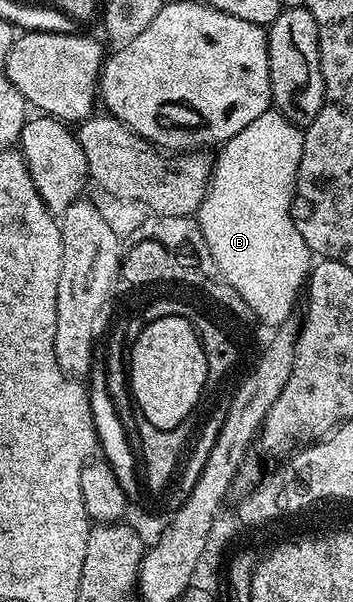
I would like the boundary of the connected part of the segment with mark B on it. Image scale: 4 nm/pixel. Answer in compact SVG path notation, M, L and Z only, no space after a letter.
M268 110L261 118L253 118L241 134L229 138L218 149L211 169L211 182L199 204L197 219L205 234L205 242L213 254L213 262L221 274L249 302L256 320L269 322L275 330L290 319L295 298L300 297L301 289L307 283L307 277L313 267L311 247L297 234L297 226L291 217L291 200L295 197L295 179L301 166L303 132L300 125L289 122L281 113Z

